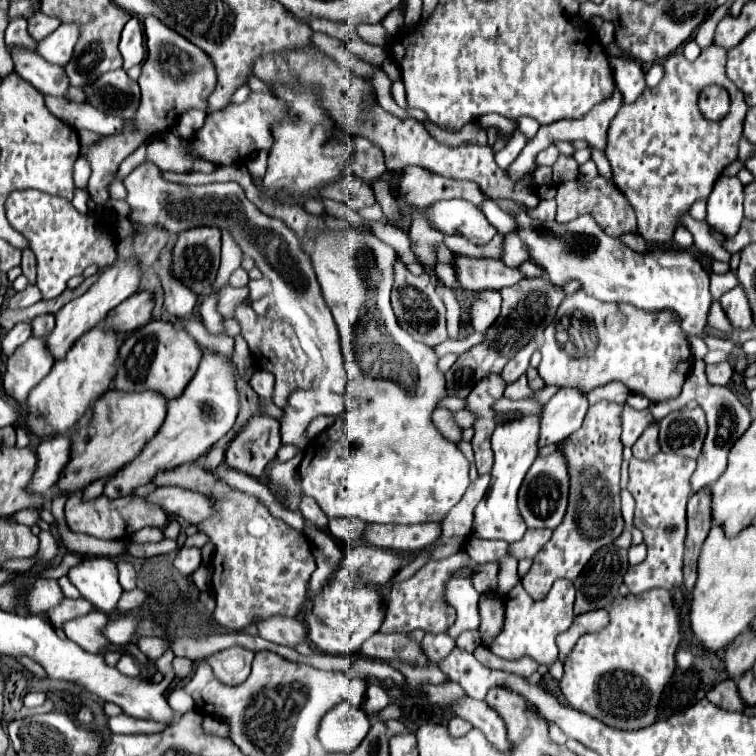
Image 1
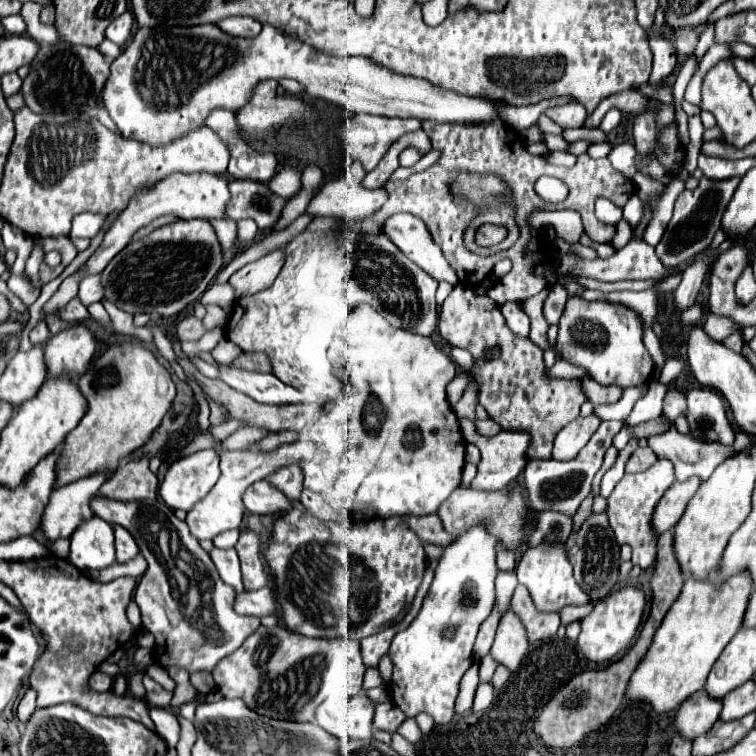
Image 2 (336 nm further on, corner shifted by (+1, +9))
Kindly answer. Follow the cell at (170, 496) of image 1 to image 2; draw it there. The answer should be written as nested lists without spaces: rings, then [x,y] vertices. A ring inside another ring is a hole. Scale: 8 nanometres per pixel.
[[[257,481],[243,493],[243,505],[247,513],[267,515],[267,513],[289,511],[291,499],[287,499],[281,491],[277,491],[267,481]]]

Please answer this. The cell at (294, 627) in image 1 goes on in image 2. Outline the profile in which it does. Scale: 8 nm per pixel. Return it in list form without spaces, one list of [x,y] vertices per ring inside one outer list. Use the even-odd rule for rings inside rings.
[[[269,587],[257,589],[257,591],[243,591],[235,599],[235,611],[239,615],[253,615],[253,617],[265,617],[275,615],[277,603]]]

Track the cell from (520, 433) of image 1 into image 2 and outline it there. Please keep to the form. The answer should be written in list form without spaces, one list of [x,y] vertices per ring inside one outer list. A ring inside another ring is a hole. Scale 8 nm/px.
[[[483,523],[453,539],[435,567],[435,579],[419,615],[393,639],[389,649],[393,659],[389,691],[393,703],[403,709],[407,717],[415,717],[419,711],[425,711],[437,725],[453,721],[459,681],[471,665],[471,649],[477,629],[489,617],[495,603],[497,547],[499,539],[489,535],[489,529]],[[449,625],[457,625],[457,633],[451,641],[441,637],[441,629]]]

